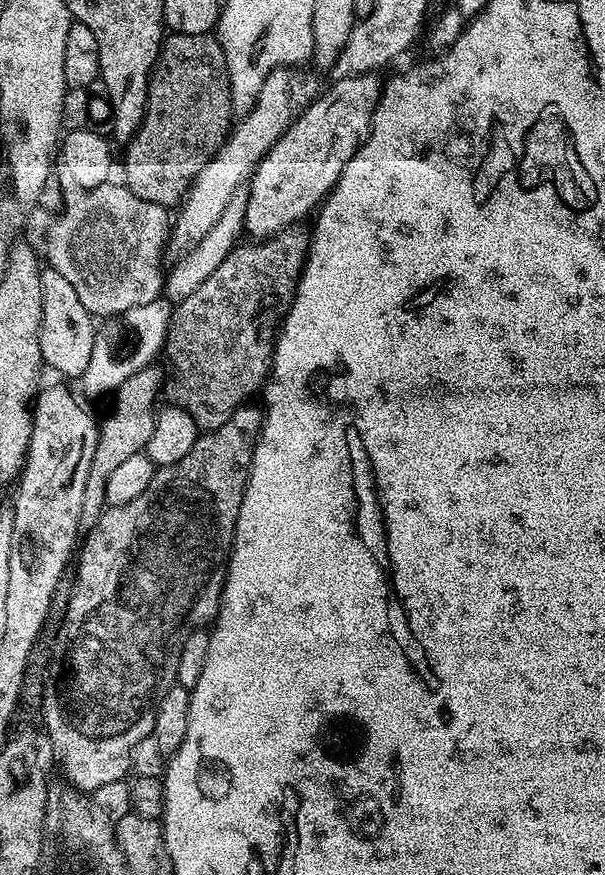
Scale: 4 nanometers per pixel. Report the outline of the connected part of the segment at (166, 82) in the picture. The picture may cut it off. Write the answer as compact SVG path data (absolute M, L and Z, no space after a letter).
M212 34L169 35L160 46L160 57L148 78L142 126L125 147L123 183L138 198L166 210L175 209L188 195L196 175L220 151L233 127L230 78L220 41Z

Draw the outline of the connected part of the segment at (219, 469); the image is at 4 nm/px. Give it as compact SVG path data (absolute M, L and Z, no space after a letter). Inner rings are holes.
M249 406L238 407L234 410L234 414L231 414L228 422L222 424L220 428L214 429L214 431L197 438L194 442L194 446L190 450L190 454L186 454L186 458L174 462L169 468L159 469L159 471L155 473L150 484L146 486L146 490L143 490L138 498L134 498L133 501L126 503L126 505L107 507L105 512L98 518L96 525L94 525L93 528L87 529L85 536L88 537L86 537L85 540L83 537L82 543L79 545L78 559L74 564L74 572L76 568L76 581L72 584L72 597L69 598L68 609L64 612L64 625L61 626L60 633L56 636L56 649L52 652L52 665L48 668L48 681L44 684L44 724L48 727L48 740L52 743L52 752L56 755L56 760L60 763L60 768L64 771L65 778L77 788L77 793L91 794L97 792L102 786L106 786L110 782L124 780L125 777L129 775L132 767L132 751L134 750L134 746L138 746L138 742L142 742L142 738L153 735L152 728L155 726L156 712L159 710L159 704L162 702L163 696L177 683L176 671L178 670L180 651L183 650L183 644L186 642L187 636L196 628L207 629L209 625L215 621L217 612L220 611L220 591L224 588L224 574L228 562L228 553L232 551L232 539L234 538L236 523L238 522L238 510L242 506L242 494L244 493L246 482L248 481L248 468L252 464L252 455L256 449L256 440L260 437L260 426L262 423L261 409L259 407L248 407Z

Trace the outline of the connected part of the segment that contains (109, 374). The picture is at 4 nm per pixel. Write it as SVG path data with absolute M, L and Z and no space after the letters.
M161 298L154 302L148 302L145 306L132 307L124 314L124 320L135 338L132 352L123 360L119 360L116 356L111 338L104 332L97 333L89 365L86 366L86 370L78 380L78 384L82 386L83 394L88 399L96 400L104 395L104 397L111 395L132 374L149 367L155 361L153 359L157 354L159 357L166 342L166 334L173 312L173 305L166 300L166 298Z

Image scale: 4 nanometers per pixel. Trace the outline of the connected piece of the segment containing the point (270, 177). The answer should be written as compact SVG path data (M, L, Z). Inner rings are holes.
M365 74L337 79L337 84L322 96L317 95L297 115L282 138L270 146L252 174L246 190L248 200L243 201L242 228L252 235L253 241L265 241L299 225L303 216L311 217L323 204L325 196L335 188L342 170L346 170L346 162L354 158L372 128L372 115L382 91L382 80L378 77Z

